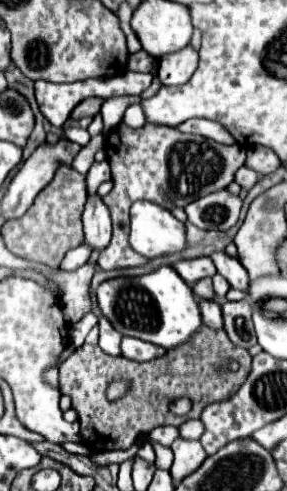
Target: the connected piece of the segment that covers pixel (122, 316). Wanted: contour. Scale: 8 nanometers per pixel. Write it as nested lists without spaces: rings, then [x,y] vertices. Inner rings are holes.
[[[213,251],[211,259],[209,257],[181,259],[173,267],[159,265],[155,271],[139,275],[139,277],[107,279],[95,289],[99,309],[109,319],[109,323],[117,331],[121,331],[121,335],[137,337],[141,341],[155,343],[163,349],[171,349],[171,347],[185,343],[195,333],[195,329],[201,327],[201,317],[203,317],[203,323],[209,325],[209,327],[223,327],[219,303],[213,301],[213,299],[199,299],[199,309],[201,309],[201,313],[199,313],[197,311],[197,299],[195,299],[189,285],[193,285],[197,279],[213,277],[215,273],[219,273],[231,283],[233,289],[247,291],[249,275],[247,275],[245,267],[241,267],[237,257],[229,257],[223,251]],[[213,263],[215,263],[217,271],[215,271]]]

